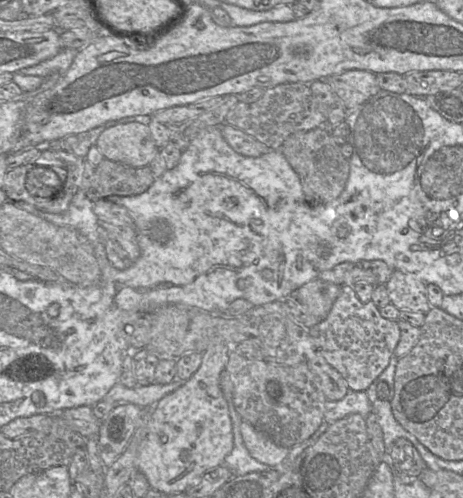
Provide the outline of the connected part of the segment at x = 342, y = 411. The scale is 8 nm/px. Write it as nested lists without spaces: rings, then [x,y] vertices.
[[[349,390],[338,401],[326,401],[324,422],[332,424],[350,414],[360,414],[365,418],[372,412],[372,404],[365,391]]]

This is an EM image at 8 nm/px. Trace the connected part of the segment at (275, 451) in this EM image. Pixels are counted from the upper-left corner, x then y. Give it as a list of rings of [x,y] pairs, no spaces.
[[[242,421],[240,432],[249,454],[257,461],[276,467],[288,456],[288,448],[277,445],[268,435],[247,421]]]

